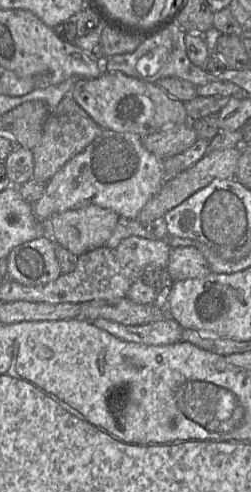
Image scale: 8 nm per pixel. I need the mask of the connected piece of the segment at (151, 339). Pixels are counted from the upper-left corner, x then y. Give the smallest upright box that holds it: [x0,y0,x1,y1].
[91,317,183,345]

